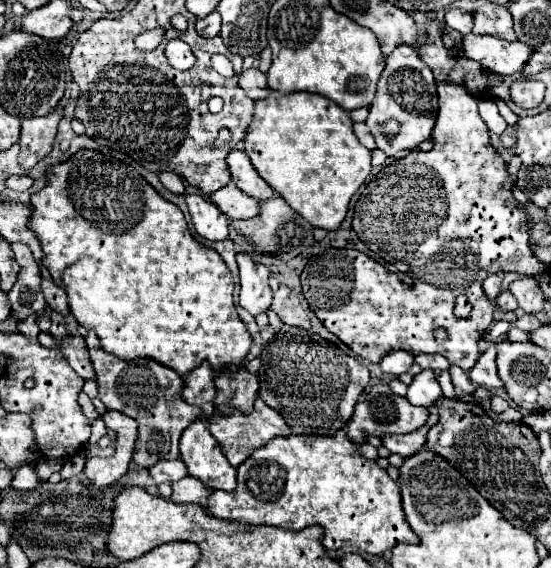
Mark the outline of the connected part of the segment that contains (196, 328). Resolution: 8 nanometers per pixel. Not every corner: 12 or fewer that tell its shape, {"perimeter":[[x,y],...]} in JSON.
{"perimeter":[[130,165],[32,195],[74,319],[118,359],[242,365],[222,257]]}

